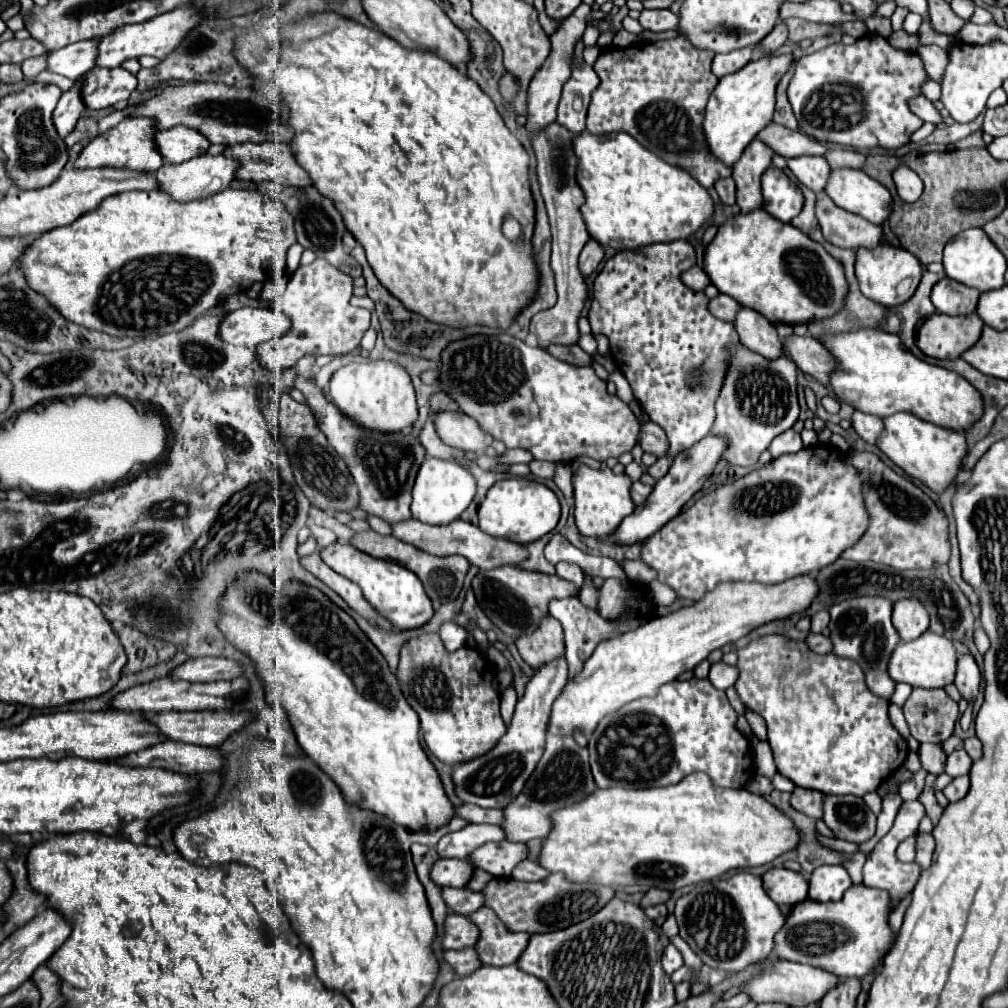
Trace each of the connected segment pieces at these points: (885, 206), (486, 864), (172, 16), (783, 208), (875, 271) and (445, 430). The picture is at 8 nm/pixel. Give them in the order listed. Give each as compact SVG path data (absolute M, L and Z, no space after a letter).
M835 169L825 187L835 205L881 225L891 215L891 193L861 169Z
M499 841L477 847L469 855L469 861L473 863L475 869L483 869L493 877L509 877L515 863L523 861L525 857L527 857L527 847L523 843Z
M177 7L173 11L153 17L149 21L135 23L135 25L123 25L101 39L95 67L121 67L127 59L137 59L141 55L151 55L151 57L163 59L163 55L171 53L171 49L175 49L179 45L179 39L183 39L183 35L187 31L191 31L191 27L195 27L195 23L199 23L201 19L203 19L203 15L191 15L191 11L183 11L183 7L181 9Z
M769 167L761 177L763 209L775 219L789 223L803 209L801 189L777 167Z
M883 243L883 247L879 247L879 251L857 251L857 263L855 263L855 275L861 287L861 293L883 305L883 307L897 307L901 303L907 303L919 281L921 281L921 263L919 259L915 259L915 255L911 255L905 249L897 249L891 247L889 243Z
M443 411L435 415L435 429L439 437L461 451L473 451L473 453L485 453L485 449L491 445L493 437L485 433L475 419L461 411Z

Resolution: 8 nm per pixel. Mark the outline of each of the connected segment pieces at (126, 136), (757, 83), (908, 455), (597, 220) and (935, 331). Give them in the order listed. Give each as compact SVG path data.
M123 119L119 125L109 129L107 133L97 135L77 157L73 163L75 169L99 169L99 167L111 167L111 169L129 169L137 173L155 173L165 161L155 151L153 145L155 129L151 119Z
M793 55L761 57L719 79L715 91L709 97L703 119L703 133L711 157L731 167L739 159L743 149L757 137L757 133L767 123L771 123L775 111L775 87L793 61Z
M895 413L883 417L883 431L877 437L877 447L907 475L923 481L935 493L951 485L959 473L961 461L965 457L965 435L961 431L951 431L935 423L923 421L913 413Z
M583 131L573 139L573 151L579 161L577 185L585 193L585 205L581 205L581 215L589 235L601 245L609 245L613 249L637 249L641 245L687 239L703 225L703 221L713 215L713 201L703 185L691 179L687 171L669 165L655 153L643 149L627 133L613 131L609 135L593 135L589 131Z
M933 313L927 319L923 319L923 323L917 327L917 347L933 359L959 359L965 351L969 351L969 347L973 347L979 337L981 337L981 329L983 329L983 321L981 317L975 315L965 315L965 317L949 317L949 315L941 315L941 313Z

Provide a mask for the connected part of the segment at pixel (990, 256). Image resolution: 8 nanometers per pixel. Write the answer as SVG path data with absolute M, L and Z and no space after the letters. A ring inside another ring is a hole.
M965 229L955 239L951 239L945 247L943 267L949 279L975 287L979 291L1001 289L1005 285L1007 259L1003 257L1003 253L999 253L999 249L993 245L993 241L987 237L983 229Z

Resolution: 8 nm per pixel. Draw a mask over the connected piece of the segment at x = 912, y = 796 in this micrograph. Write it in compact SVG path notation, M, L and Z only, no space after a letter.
M915 773L915 777L911 781L907 781L907 783L903 783L899 787L899 795L903 797L903 801L915 801L915 799L919 799L919 795L923 793L923 787L925 787L925 775L927 773L923 773L923 775Z

